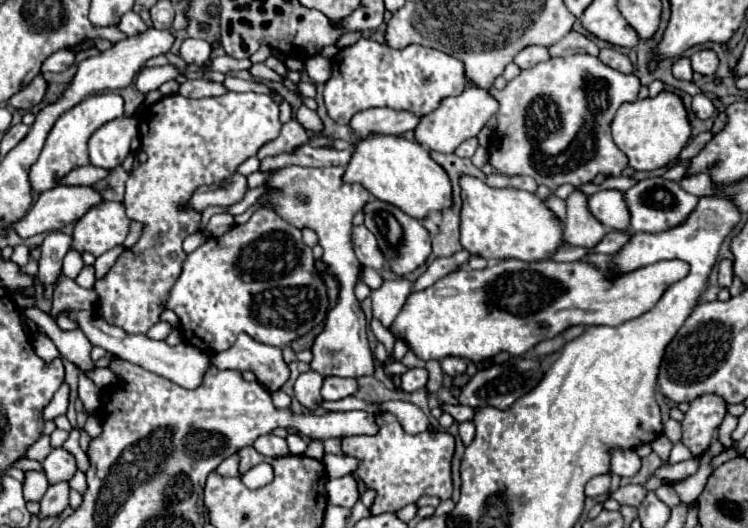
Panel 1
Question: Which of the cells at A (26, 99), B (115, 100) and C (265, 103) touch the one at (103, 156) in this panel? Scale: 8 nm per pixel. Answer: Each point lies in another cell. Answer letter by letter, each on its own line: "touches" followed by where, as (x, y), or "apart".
A: apart
B: touches (95, 131)
C: touches (137, 125)

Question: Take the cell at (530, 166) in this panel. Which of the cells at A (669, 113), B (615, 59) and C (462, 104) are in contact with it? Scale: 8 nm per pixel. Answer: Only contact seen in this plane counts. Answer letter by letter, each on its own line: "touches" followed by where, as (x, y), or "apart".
A: touches (611, 133)
B: touches (613, 68)
C: touches (495, 100)

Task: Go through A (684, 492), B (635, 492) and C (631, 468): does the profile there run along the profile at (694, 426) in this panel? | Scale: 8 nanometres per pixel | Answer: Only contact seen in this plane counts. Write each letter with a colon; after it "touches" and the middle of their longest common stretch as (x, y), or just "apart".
A: touches (709, 447)
B: apart
C: apart

